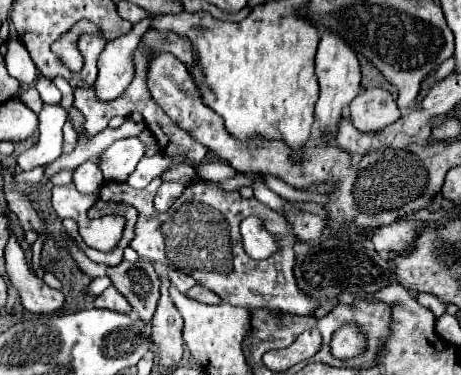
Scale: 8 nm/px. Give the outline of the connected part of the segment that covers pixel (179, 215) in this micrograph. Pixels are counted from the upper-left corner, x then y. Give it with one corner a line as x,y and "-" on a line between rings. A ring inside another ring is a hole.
155,178
143,190
135,190
129,184
105,184
93,196
77,192
73,184
53,186
51,200
53,200
53,210
57,212
59,218
73,218
77,222
85,218
85,212
97,202
97,198
103,198
104,202
127,202
135,206
139,212
135,238
131,240
129,246
141,258
149,262
161,262
173,270
187,272
197,280
197,284
209,288
231,306
241,306
245,310
269,308
297,316
313,316
313,310
319,308
319,302
303,294
293,276
293,266
295,266
293,246
297,244
297,238
285,216
281,216
275,210
269,210
255,198
243,198
239,192
221,192
217,186
205,186
203,182
185,186
183,194
171,206
171,210
157,214
153,208
153,196
157,194
161,184
160,178
-
253,212
265,222
265,228
275,236
279,244
279,250
271,254
267,260
249,258
241,244
239,222
245,218
245,214

